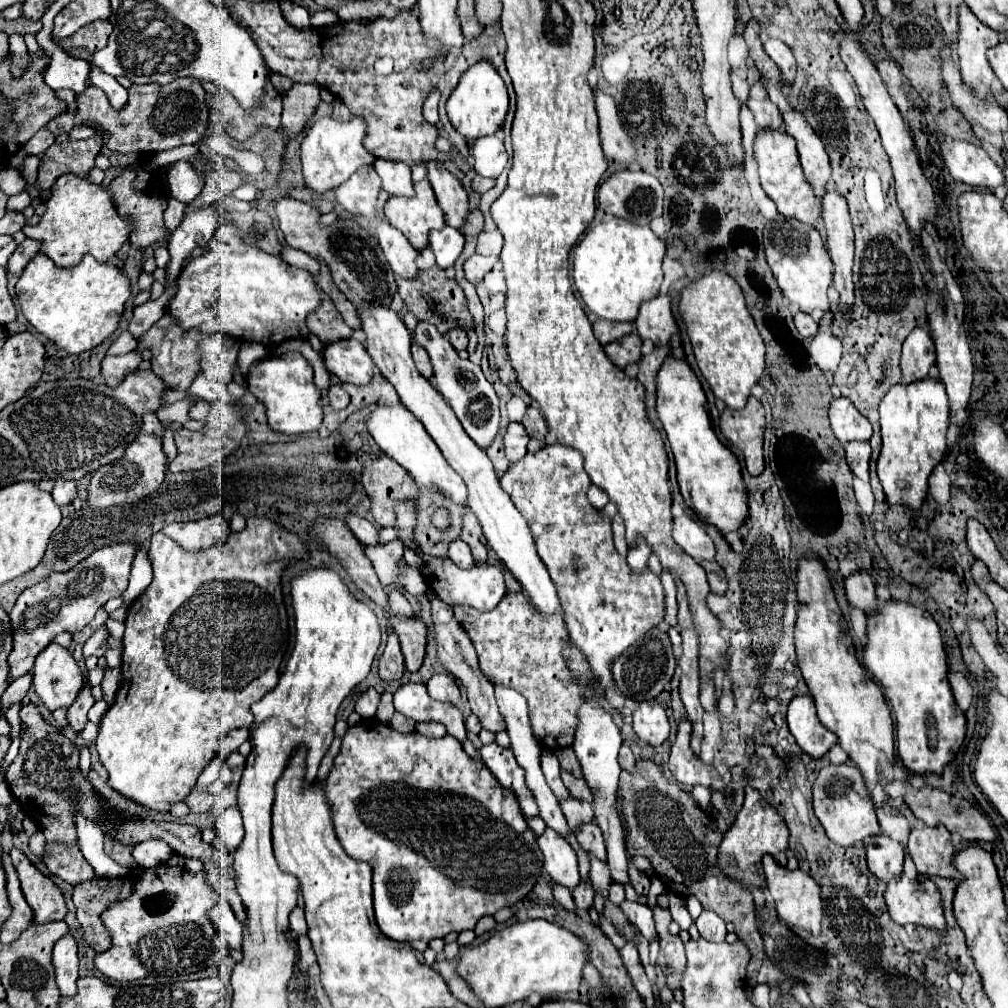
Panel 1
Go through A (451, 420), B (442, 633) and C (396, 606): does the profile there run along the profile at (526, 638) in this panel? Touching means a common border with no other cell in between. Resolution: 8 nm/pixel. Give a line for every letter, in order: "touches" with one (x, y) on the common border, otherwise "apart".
A: touches (536, 607)
B: touches (473, 645)
C: apart

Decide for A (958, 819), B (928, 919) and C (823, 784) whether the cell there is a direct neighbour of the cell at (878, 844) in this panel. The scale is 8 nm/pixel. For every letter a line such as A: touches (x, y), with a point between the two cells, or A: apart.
A: apart
B: touches (894, 878)
C: touches (871, 836)

